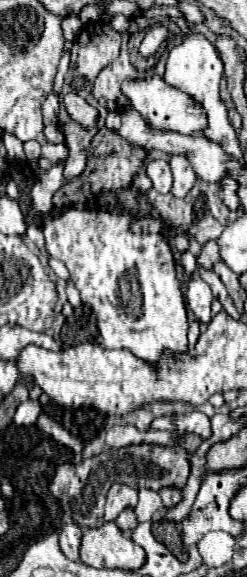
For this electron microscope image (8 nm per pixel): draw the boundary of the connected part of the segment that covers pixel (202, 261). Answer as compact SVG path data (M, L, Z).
M211 240L201 248L201 254L197 258L197 266L203 266L205 270L211 270L213 264L219 260L219 252L217 252L217 242Z

